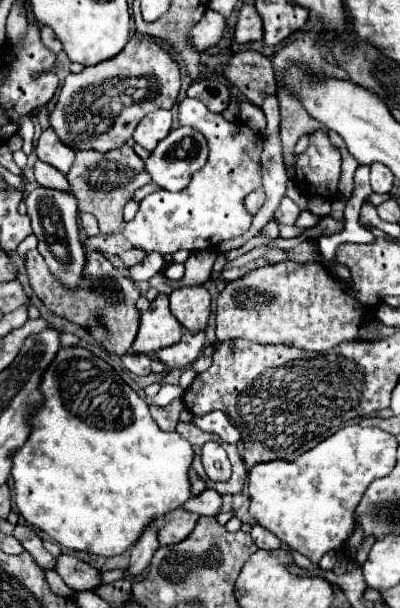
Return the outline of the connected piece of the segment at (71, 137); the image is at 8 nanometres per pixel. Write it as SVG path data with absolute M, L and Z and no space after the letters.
M131 38L123 52L111 62L83 68L83 72L65 78L59 102L49 116L49 126L65 146L105 154L121 148L149 112L159 108L171 110L179 90L181 72L177 62L157 42L149 38Z

